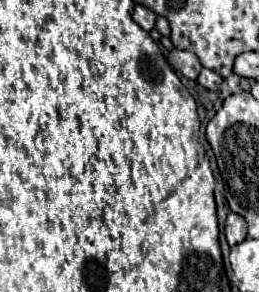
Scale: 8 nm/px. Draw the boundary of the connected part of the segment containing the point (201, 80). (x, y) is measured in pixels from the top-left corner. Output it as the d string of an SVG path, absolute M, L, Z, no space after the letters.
M202 68L198 74L198 84L208 88L208 90L218 90L222 84L222 76L218 76L216 72L212 72L208 68Z

